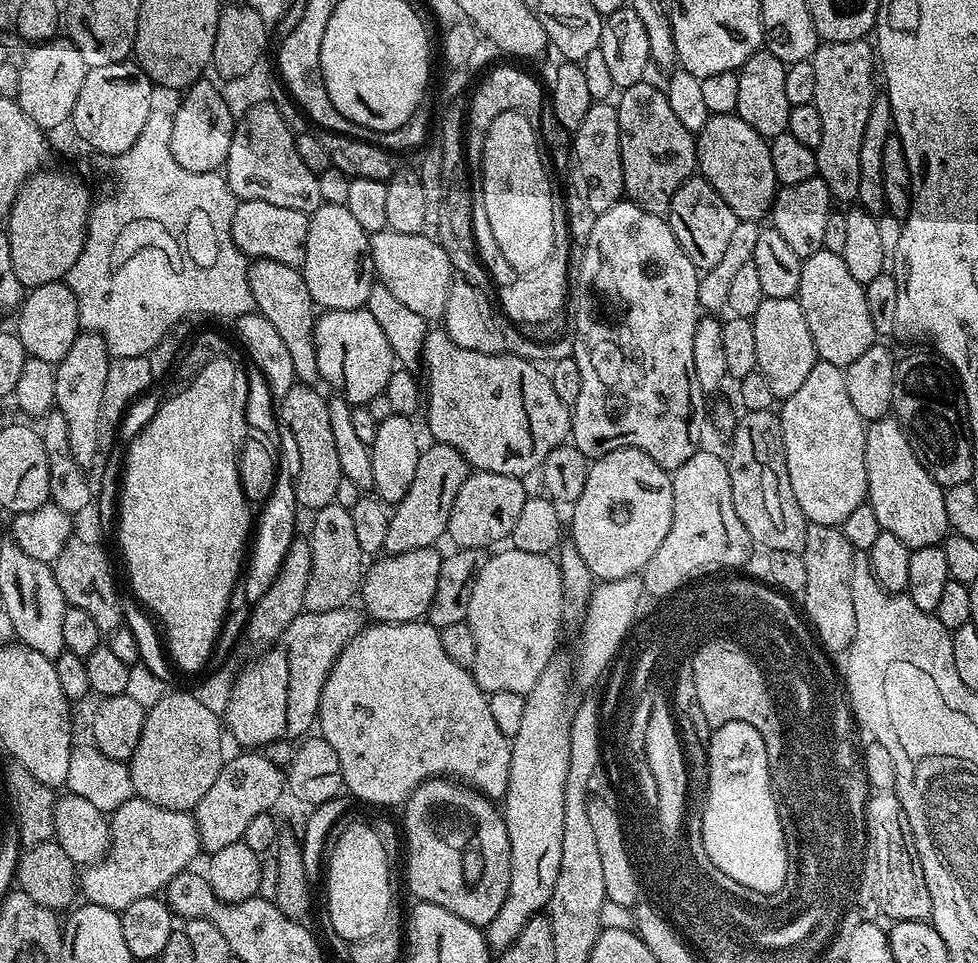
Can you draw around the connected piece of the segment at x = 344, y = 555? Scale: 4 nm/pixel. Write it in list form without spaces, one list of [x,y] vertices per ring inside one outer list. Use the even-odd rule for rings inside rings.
[[[335,502],[315,509],[312,533],[307,537],[312,551],[310,583],[306,585],[305,612],[347,608],[357,599],[366,571],[366,553],[358,546],[351,511]]]

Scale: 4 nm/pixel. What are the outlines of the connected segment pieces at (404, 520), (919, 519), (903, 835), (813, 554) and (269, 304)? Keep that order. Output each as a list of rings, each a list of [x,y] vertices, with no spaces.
[[[429,443],[421,451],[418,467],[414,473],[414,482],[410,482],[410,490],[406,490],[406,498],[402,498],[391,509],[386,530],[384,552],[402,554],[419,548],[431,548],[439,536],[448,531],[450,522],[450,506],[454,506],[454,498],[458,498],[458,490],[462,482],[470,474],[466,458],[445,444]]]
[[[895,415],[873,420],[866,428],[866,470],[868,471],[868,499],[881,532],[894,534],[906,542],[908,548],[940,544],[949,535],[944,489],[918,462],[908,436]]]
[[[896,794],[878,796],[870,799],[868,806],[868,825],[871,825],[870,875],[879,896],[881,913],[889,916],[889,921],[923,920],[932,915],[930,890],[926,886],[926,878],[922,874],[920,859],[914,846],[914,838],[910,830],[910,822],[906,822],[906,814],[902,810],[902,802],[898,802]]]
[[[809,523],[806,530],[806,546],[802,553],[806,562],[806,586],[802,599],[804,612],[812,623],[811,631],[825,653],[847,653],[849,646],[854,642],[854,598],[850,598],[853,551],[839,527]]]
[[[252,260],[248,265],[248,281],[255,311],[261,312],[278,329],[282,342],[286,342],[297,381],[315,385],[320,380],[320,371],[314,350],[314,305],[310,290],[306,290],[303,271],[273,260]]]

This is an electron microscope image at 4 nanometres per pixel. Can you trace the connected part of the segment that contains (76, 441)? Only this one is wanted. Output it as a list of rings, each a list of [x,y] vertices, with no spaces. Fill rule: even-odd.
[[[81,331],[78,338],[74,338],[74,346],[66,358],[55,365],[56,377],[54,378],[54,394],[56,395],[55,411],[66,418],[66,426],[70,429],[70,451],[74,453],[74,462],[78,462],[81,468],[91,469],[94,462],[94,454],[98,450],[98,430],[100,429],[100,415],[102,414],[102,394],[106,394],[106,370],[110,363],[106,342],[98,334]]]

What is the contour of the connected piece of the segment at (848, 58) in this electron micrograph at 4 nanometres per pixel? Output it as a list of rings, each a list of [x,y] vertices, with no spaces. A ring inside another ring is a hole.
[[[867,39],[850,42],[820,42],[812,56],[815,89],[812,103],[822,117],[822,142],[816,153],[816,175],[830,190],[833,201],[856,200],[858,194],[858,150],[866,134],[866,122],[878,95],[878,60]]]

